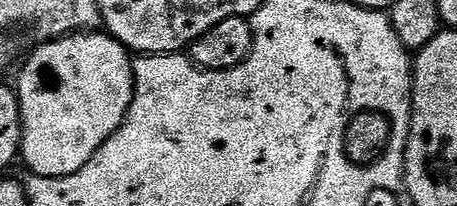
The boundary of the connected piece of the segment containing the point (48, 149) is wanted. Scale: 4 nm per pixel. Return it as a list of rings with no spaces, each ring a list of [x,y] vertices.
[[[105,30],[71,32],[68,36],[61,36],[59,40],[47,40],[39,43],[37,46],[39,48],[27,58],[26,65],[23,66],[22,73],[18,76],[18,84],[16,83],[18,101],[22,111],[22,151],[20,156],[23,161],[26,159],[26,164],[30,167],[29,171],[36,176],[67,176],[68,174],[76,174],[76,170],[83,168],[94,157],[96,150],[100,150],[100,146],[104,146],[106,139],[124,122],[126,111],[130,109],[130,103],[134,97],[134,65],[132,56],[121,42],[115,40]]]

